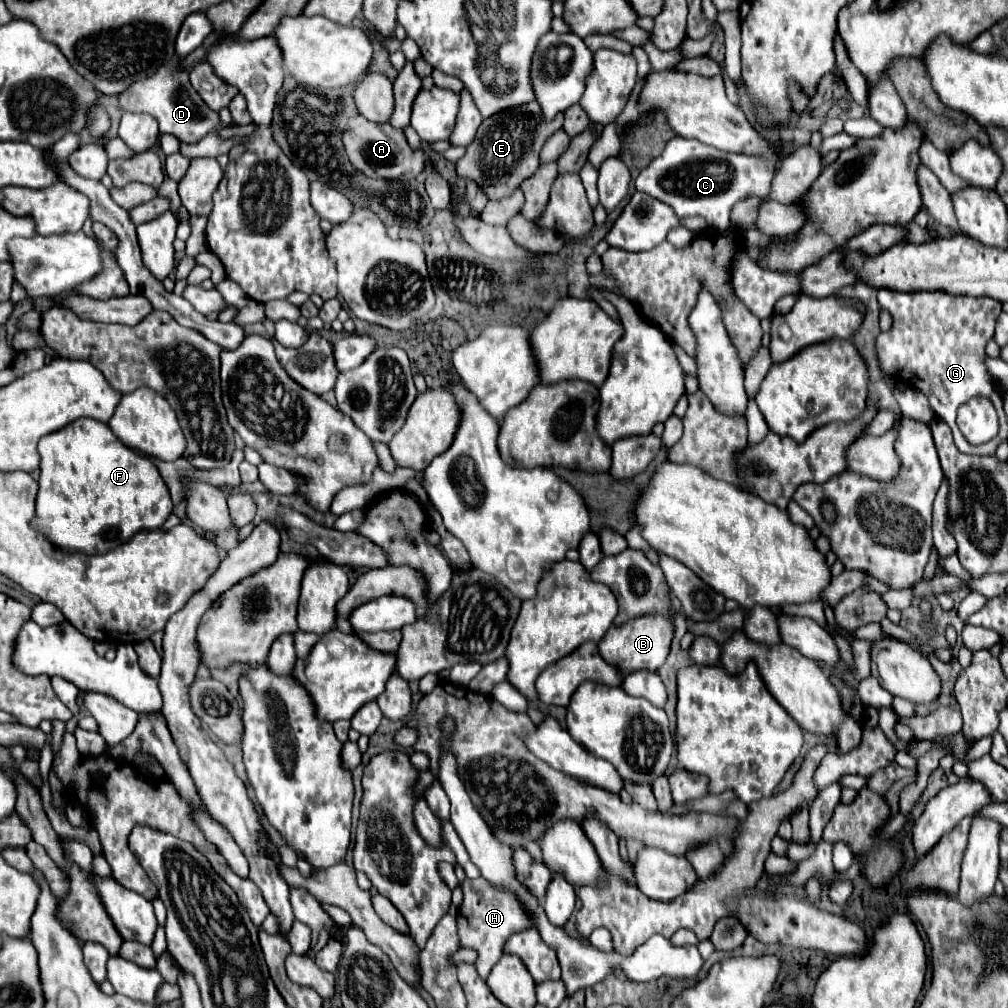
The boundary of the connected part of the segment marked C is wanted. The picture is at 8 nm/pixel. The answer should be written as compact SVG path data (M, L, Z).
M672 137L658 159L636 177L636 189L668 203L678 217L704 217L710 229L726 229L730 209L748 197L768 197L776 167L758 157L726 153L696 139Z

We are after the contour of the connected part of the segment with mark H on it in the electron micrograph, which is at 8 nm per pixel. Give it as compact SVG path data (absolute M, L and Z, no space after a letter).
M482 877L464 879L462 891L464 891L464 903L458 909L460 943L462 947L474 947L478 951L476 959L478 975L486 979L494 963L500 959L506 939L522 929L534 927L534 923L530 923L530 915L522 911L522 905L518 903L518 899L514 899L514 895L510 895L510 891L498 891L498 887L490 887L490 883L486 883L486 879Z

